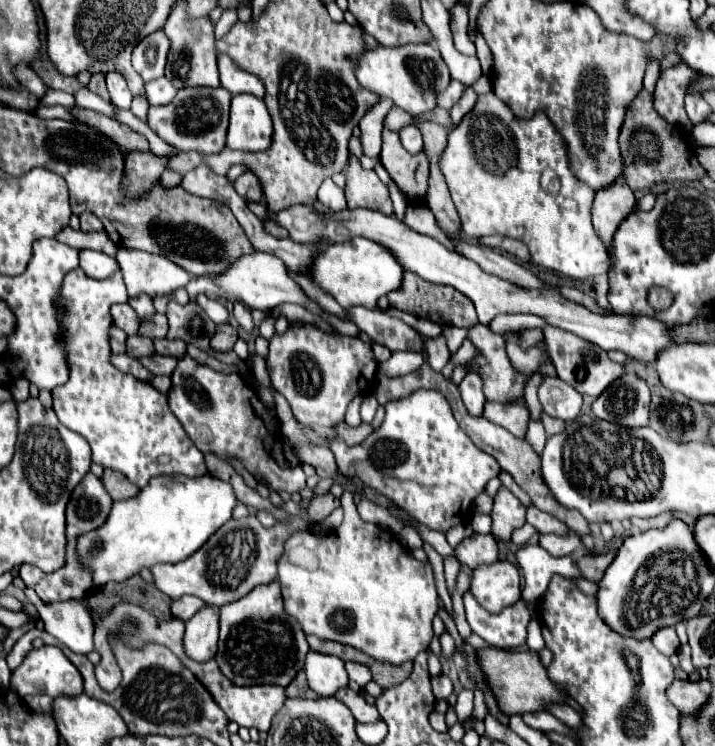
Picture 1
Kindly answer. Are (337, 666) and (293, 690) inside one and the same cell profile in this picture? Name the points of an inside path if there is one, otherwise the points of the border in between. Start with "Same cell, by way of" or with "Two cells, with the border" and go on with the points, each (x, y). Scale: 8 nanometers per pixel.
Two cells, with the border (303, 669), (305, 671), (311, 690), (314, 690), (318, 695), (320, 695), (320, 697)

